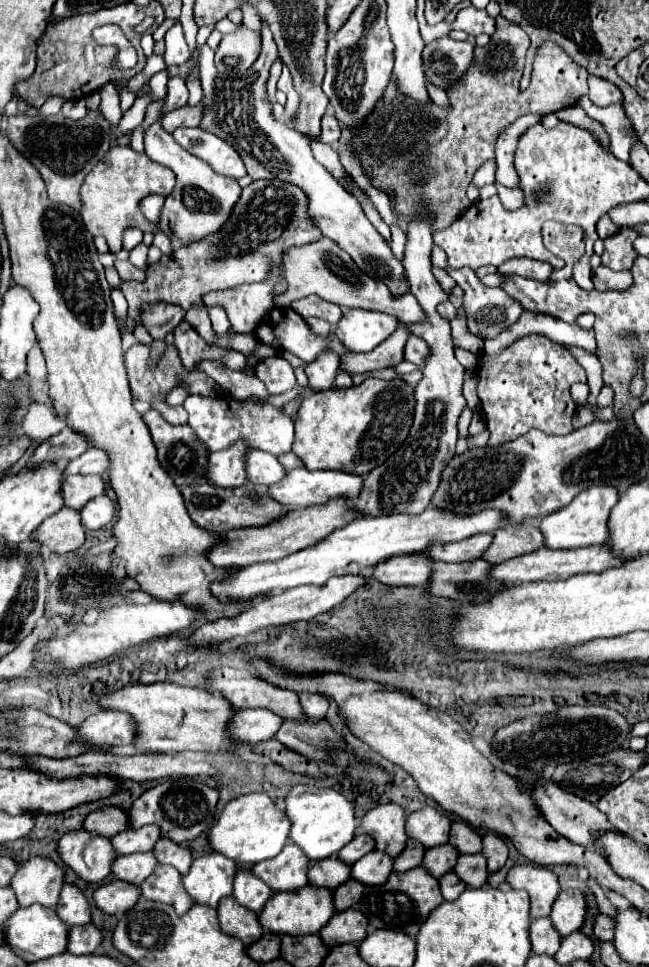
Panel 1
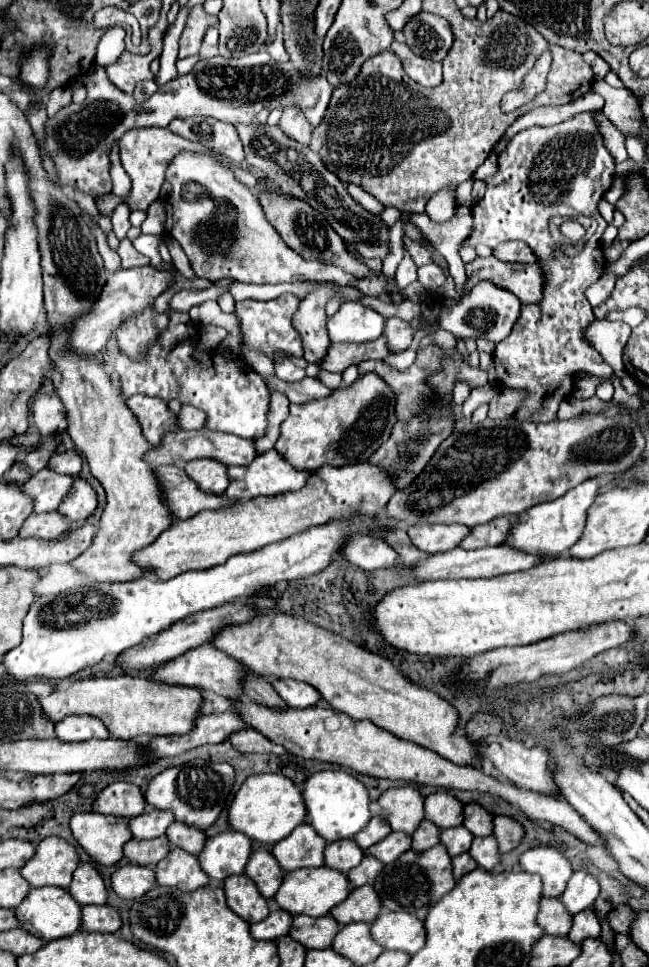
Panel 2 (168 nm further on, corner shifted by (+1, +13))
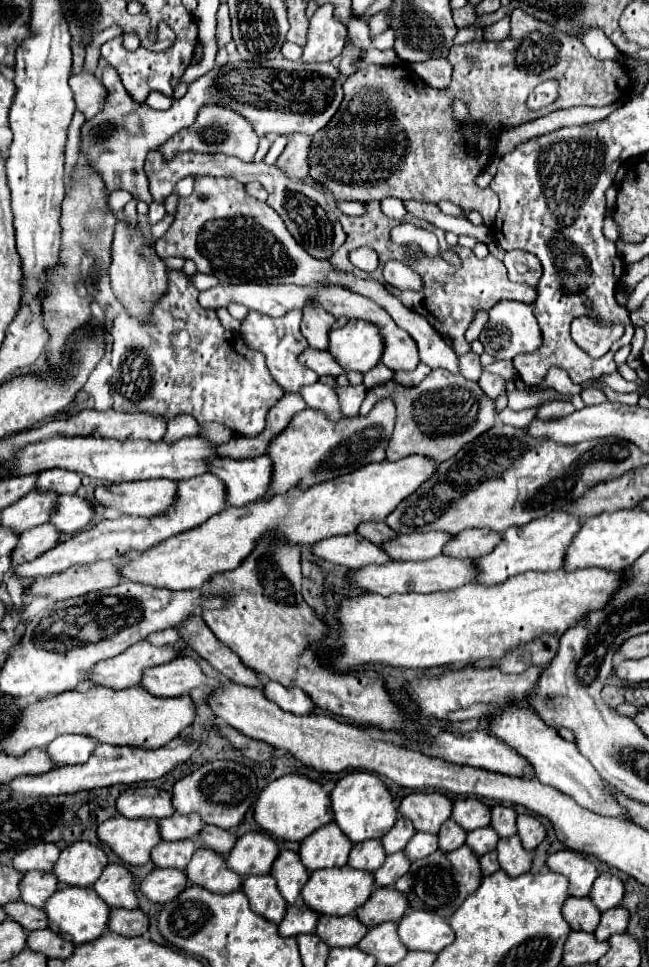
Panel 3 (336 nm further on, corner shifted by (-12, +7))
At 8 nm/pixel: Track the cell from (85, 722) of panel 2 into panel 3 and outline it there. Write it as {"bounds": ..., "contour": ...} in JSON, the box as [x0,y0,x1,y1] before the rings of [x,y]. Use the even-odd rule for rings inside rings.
{"bounds":[47,734,97,768],"contour":[[[63,734],[47,746],[49,756],[53,758],[55,768],[65,764],[83,764],[89,760],[97,742],[83,734]]]}

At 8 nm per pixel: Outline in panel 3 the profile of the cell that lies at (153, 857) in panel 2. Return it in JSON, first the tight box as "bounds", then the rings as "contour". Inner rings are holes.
{"bounds":[151,840,193,870],"contour":[[[179,840],[179,842],[159,842],[151,850],[151,862],[157,868],[179,868],[185,870],[187,862],[193,856],[193,842],[191,840]]]}

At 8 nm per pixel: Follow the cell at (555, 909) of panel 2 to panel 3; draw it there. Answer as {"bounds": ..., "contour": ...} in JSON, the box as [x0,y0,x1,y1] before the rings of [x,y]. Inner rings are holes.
{"bounds":[563,898,601,932],"contour":[[[567,898],[563,904],[563,918],[571,926],[571,930],[593,932],[599,924],[601,912],[595,910],[591,900],[585,898]]]}

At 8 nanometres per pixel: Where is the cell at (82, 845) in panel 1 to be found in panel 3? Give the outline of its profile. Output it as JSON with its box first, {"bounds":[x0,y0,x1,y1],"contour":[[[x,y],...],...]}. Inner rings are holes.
{"bounds":[97,816,161,866],"contour":[[[123,816],[101,822],[97,826],[97,836],[129,866],[143,866],[149,862],[151,848],[161,840],[157,832],[157,820],[127,820]]]}

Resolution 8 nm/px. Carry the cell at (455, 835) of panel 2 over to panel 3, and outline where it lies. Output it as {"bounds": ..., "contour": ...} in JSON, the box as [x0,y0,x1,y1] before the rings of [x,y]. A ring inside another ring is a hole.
{"bounds":[465,826,499,856],"contour":[[[487,826],[487,828],[479,828],[479,830],[469,832],[465,844],[467,844],[477,856],[483,856],[483,854],[495,850],[497,840],[499,840],[499,836],[495,836],[495,830],[491,830],[491,828]]]}

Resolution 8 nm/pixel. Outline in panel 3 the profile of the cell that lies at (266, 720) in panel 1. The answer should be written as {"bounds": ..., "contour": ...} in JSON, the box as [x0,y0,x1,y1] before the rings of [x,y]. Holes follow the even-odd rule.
{"bounds":[7,742,199,794],"contour":[[[181,742],[177,746],[163,746],[155,750],[143,750],[143,748],[133,748],[133,746],[111,746],[111,744],[97,744],[93,750],[91,758],[85,764],[79,766],[61,766],[53,768],[51,772],[39,774],[39,776],[23,776],[15,778],[13,782],[7,782],[7,786],[13,790],[13,794],[73,794],[81,790],[95,790],[95,788],[105,788],[113,784],[133,784],[133,782],[147,782],[147,780],[157,780],[163,774],[171,772],[179,764],[187,762],[193,752],[199,748],[199,742]]]}

